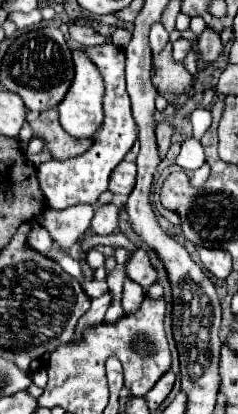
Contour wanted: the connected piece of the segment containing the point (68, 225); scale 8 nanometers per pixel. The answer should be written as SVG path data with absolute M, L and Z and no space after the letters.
M89 204L71 206L67 210L47 208L47 216L39 216L39 222L43 228L49 230L51 240L59 248L67 250L87 232L87 228L93 220L93 212L95 212L95 208Z

